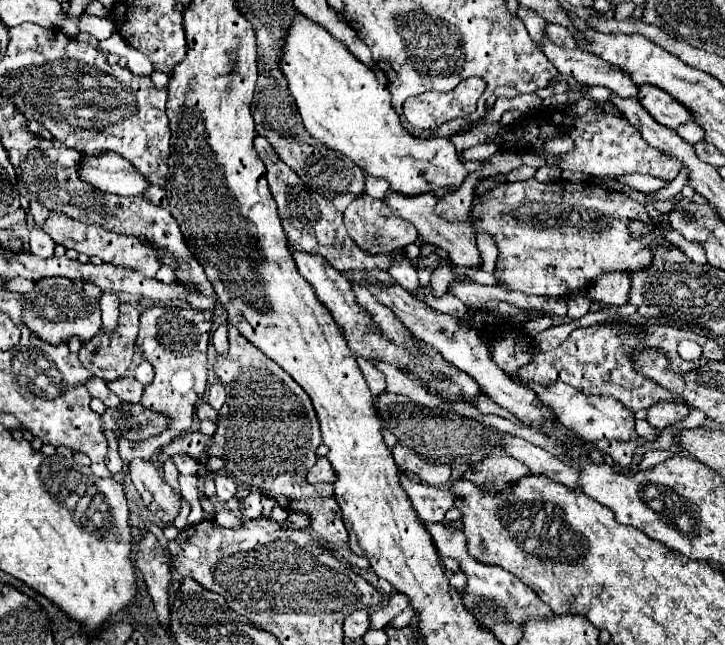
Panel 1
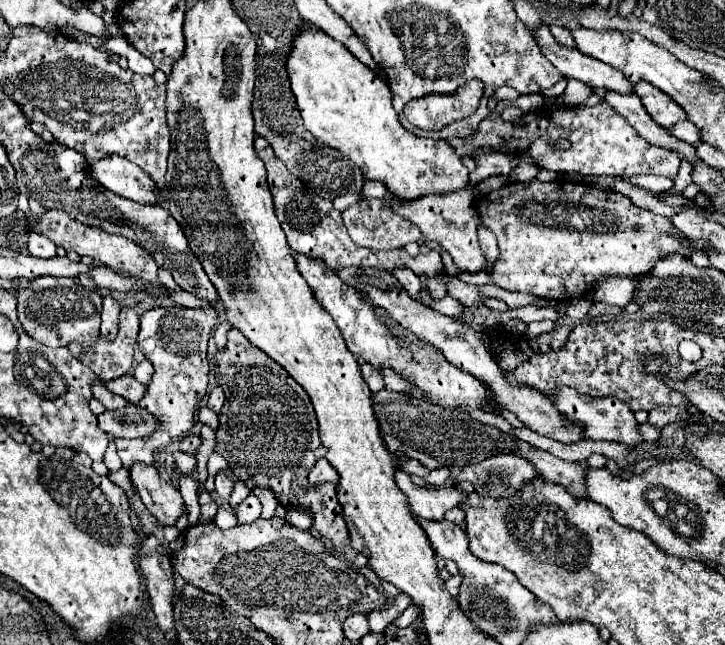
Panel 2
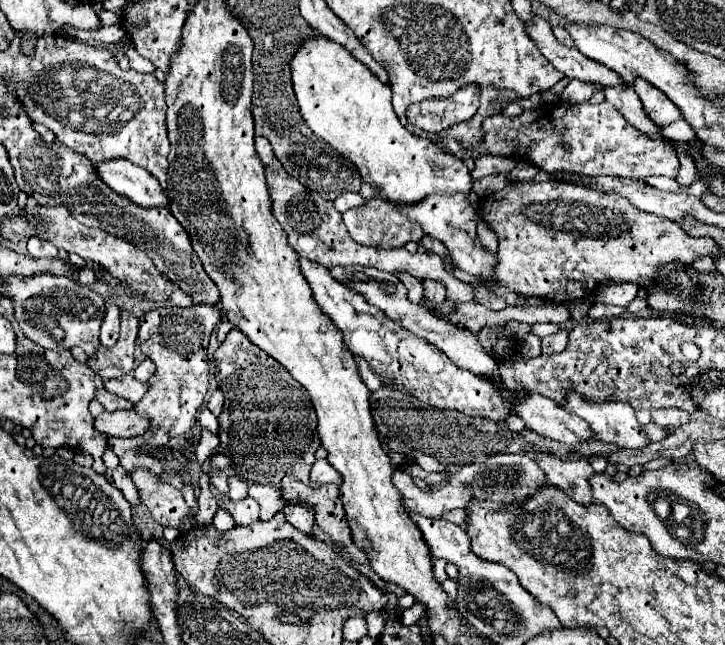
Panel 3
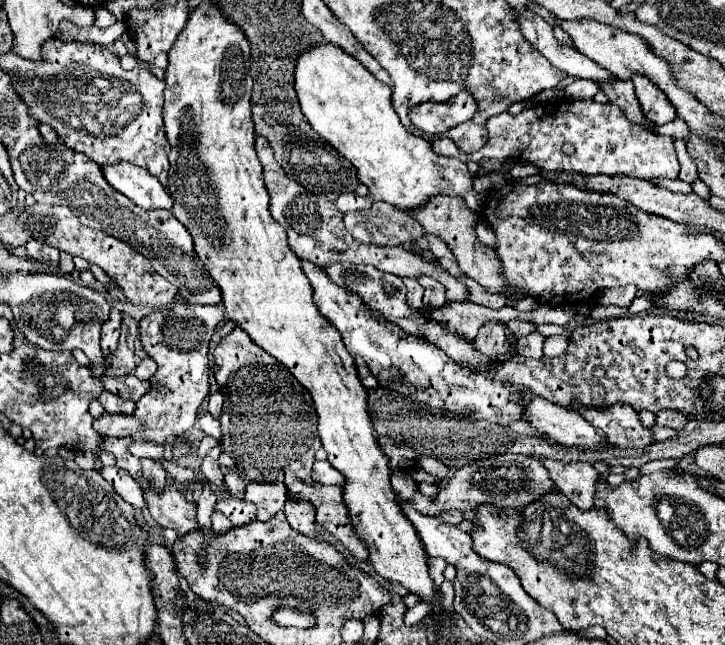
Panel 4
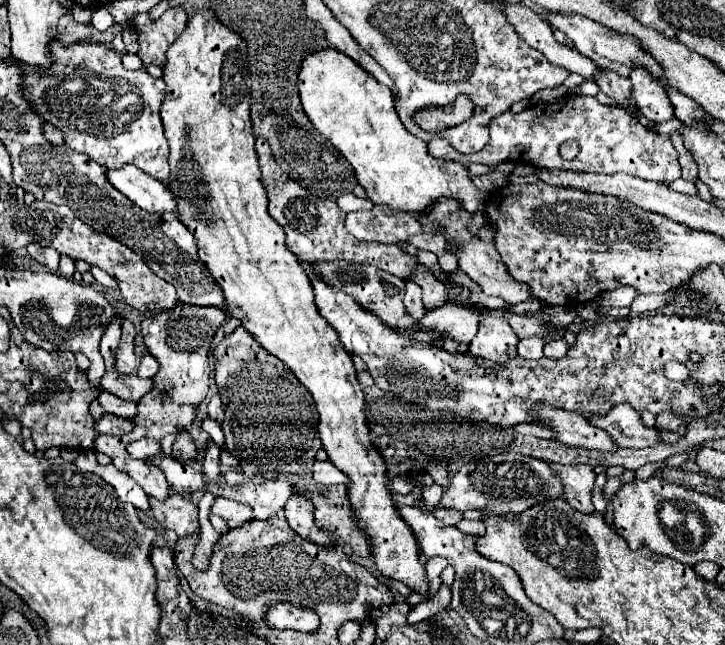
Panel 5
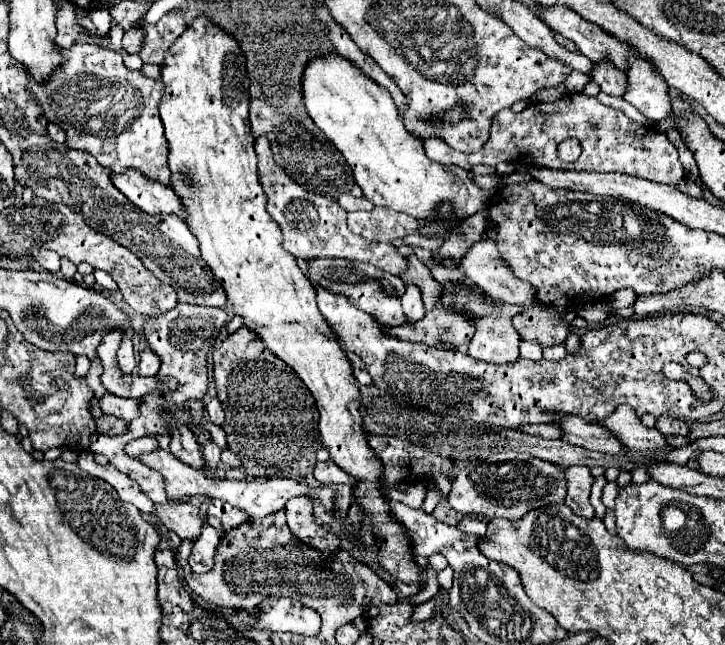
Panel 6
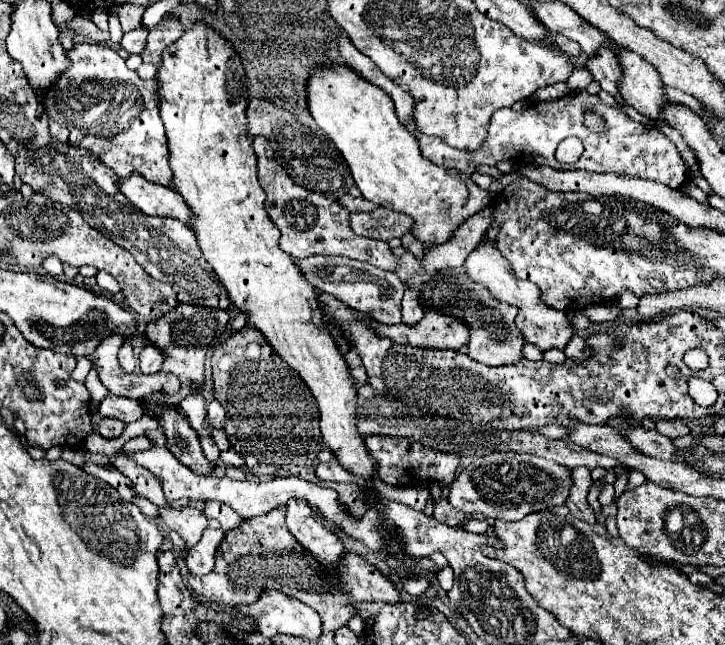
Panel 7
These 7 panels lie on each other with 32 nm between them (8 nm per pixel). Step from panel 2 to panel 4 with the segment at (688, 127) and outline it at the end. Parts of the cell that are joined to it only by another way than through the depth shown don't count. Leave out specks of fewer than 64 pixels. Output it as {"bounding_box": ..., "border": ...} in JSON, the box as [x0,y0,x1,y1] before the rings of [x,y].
{"bounding_box":[656,118,692,140],"border":[[[676,118],[672,124],[662,124],[662,126],[658,126],[656,132],[662,134],[662,136],[680,138],[680,140],[686,140],[686,138],[692,134],[690,128],[688,128],[688,124],[686,124],[684,120],[680,120],[680,118]]]}

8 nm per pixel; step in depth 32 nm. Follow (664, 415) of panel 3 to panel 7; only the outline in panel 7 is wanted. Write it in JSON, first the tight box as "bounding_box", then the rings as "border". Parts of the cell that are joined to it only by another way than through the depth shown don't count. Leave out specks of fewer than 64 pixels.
{"bounding_box":[656,420,690,438],"border":[[[658,420],[656,430],[668,438],[678,438],[690,434],[690,428],[682,420]]]}

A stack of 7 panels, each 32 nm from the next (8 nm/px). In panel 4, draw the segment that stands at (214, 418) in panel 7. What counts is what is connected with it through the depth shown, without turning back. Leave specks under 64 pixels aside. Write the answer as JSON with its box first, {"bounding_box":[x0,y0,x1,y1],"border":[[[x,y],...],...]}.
{"bounding_box":[208,392,224,418],"border":[[[214,392],[214,394],[210,396],[210,400],[208,400],[208,412],[218,418],[220,412],[222,412],[222,402],[224,402],[224,396],[222,396],[220,392]]]}

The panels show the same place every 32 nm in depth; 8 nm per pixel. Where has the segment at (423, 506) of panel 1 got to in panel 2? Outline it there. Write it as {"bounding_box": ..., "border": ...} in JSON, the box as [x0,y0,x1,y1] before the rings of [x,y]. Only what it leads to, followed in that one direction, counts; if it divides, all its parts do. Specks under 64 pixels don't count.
{"bounding_box":[396,470,464,520],"border":[[[398,470],[396,484],[400,490],[404,490],[414,514],[424,520],[444,520],[446,510],[458,506],[460,500],[464,500],[464,494],[456,488],[456,480],[452,486],[416,486],[406,472]]]}

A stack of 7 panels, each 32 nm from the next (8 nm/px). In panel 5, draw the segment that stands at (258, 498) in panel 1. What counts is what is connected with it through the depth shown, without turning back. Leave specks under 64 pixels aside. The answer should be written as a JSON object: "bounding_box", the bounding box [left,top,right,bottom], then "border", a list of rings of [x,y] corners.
{"bounding_box":[212,498,254,528],"border":[[[218,498],[212,504],[212,514],[222,516],[230,524],[230,528],[238,528],[238,526],[242,526],[254,518],[250,506],[236,504],[236,500],[226,500],[226,498]]]}

